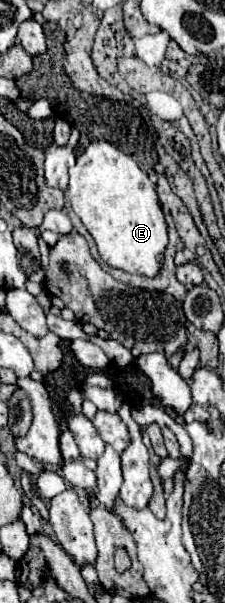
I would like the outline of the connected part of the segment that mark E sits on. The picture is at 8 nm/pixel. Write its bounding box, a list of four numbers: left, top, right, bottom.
[67,141,169,277]

